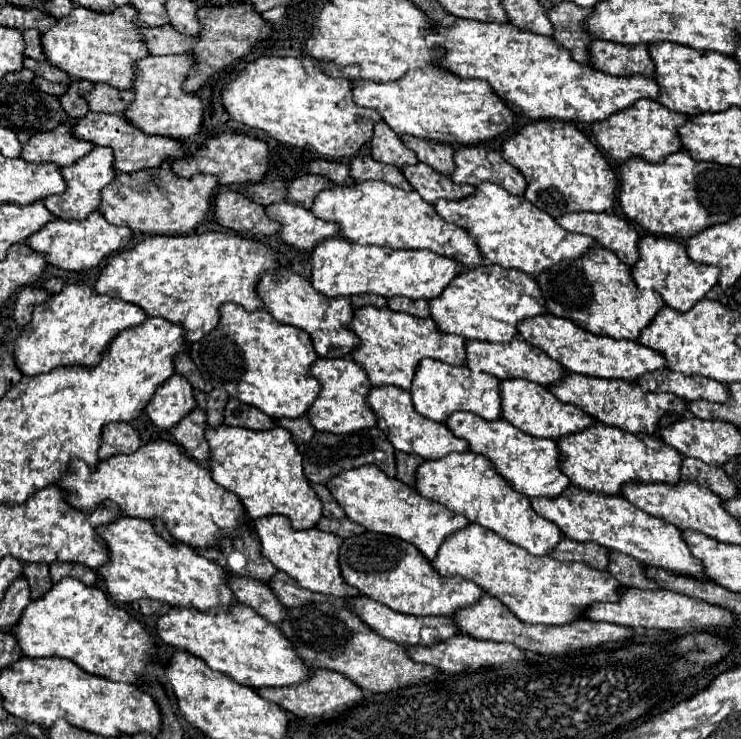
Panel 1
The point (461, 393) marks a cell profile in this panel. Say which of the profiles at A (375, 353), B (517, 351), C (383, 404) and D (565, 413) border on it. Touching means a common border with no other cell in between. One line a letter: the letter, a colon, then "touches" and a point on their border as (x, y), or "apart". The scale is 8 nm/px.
A: touches (434, 359)
B: touches (482, 372)
C: touches (419, 413)
D: touches (500, 400)

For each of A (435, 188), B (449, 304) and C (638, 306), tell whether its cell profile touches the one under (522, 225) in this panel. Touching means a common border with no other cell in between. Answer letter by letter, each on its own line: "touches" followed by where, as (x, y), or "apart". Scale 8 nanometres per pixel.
A: touches (456, 199)
B: touches (514, 268)
C: touches (566, 260)

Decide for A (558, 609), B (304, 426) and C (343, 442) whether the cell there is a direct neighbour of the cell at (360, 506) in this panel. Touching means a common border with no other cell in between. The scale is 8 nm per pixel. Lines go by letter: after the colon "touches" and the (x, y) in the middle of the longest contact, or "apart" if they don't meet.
A: touches (447, 538)
B: apart
C: touches (359, 467)

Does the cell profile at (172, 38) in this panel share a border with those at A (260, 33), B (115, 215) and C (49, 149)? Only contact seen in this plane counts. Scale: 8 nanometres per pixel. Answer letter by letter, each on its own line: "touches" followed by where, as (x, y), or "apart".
A: touches (196, 43)
B: apart
C: apart

